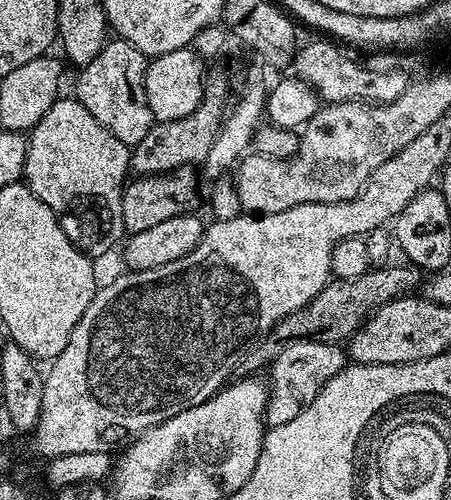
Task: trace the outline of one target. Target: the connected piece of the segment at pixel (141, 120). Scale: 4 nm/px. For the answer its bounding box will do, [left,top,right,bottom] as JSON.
[75,39,154,147]

